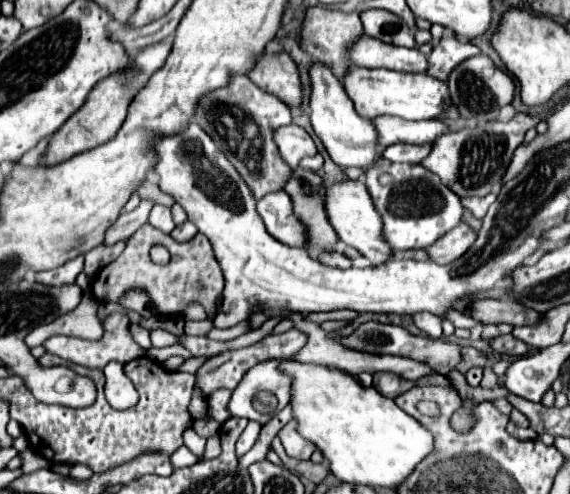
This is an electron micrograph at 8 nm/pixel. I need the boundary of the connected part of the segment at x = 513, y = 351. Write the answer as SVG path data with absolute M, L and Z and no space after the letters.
M506 334L506 336L502 336L502 338L496 338L496 340L492 342L492 348L494 348L496 352L500 352L500 354L510 356L512 360L526 356L528 350L530 350L526 342L516 340L512 334Z

